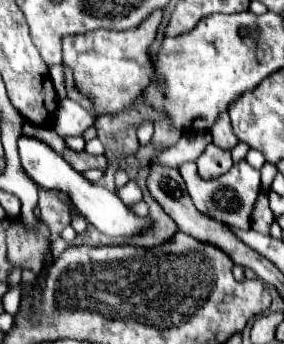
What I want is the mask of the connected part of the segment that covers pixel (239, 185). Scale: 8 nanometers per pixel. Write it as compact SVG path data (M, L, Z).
M242 160L242 162L234 164L226 174L222 174L218 178L212 178L212 180L200 178L200 174L196 170L196 162L180 164L178 172L182 174L182 178L186 182L186 188L188 188L188 194L192 198L194 206L202 214L206 214L210 218L216 218L218 222L228 224L228 226L236 226L236 228L242 228L242 230L250 228L252 208L254 208L254 202L256 202L258 192L260 192L260 170L254 170L246 160Z

